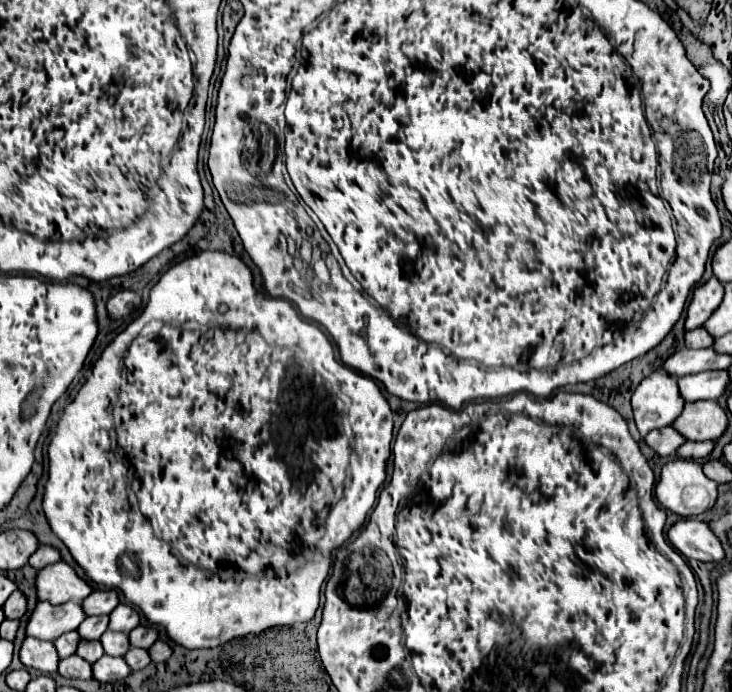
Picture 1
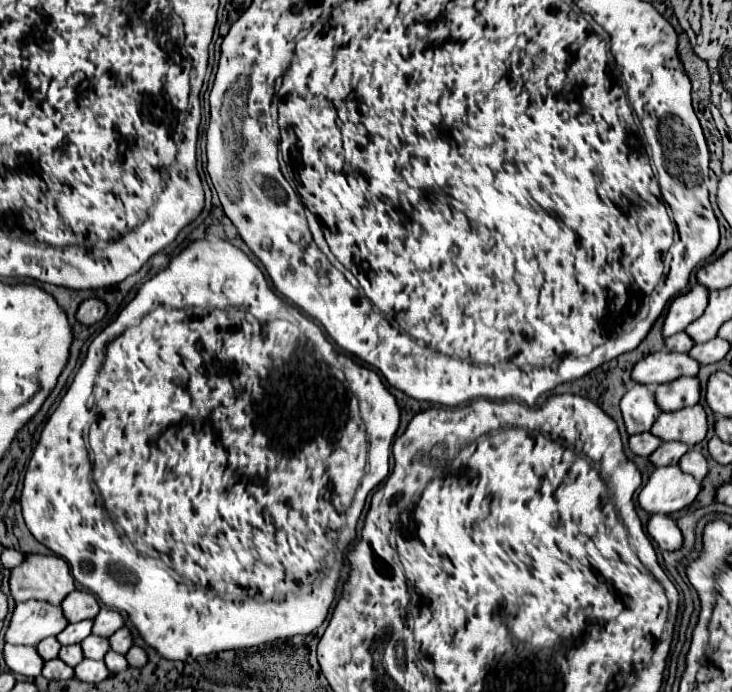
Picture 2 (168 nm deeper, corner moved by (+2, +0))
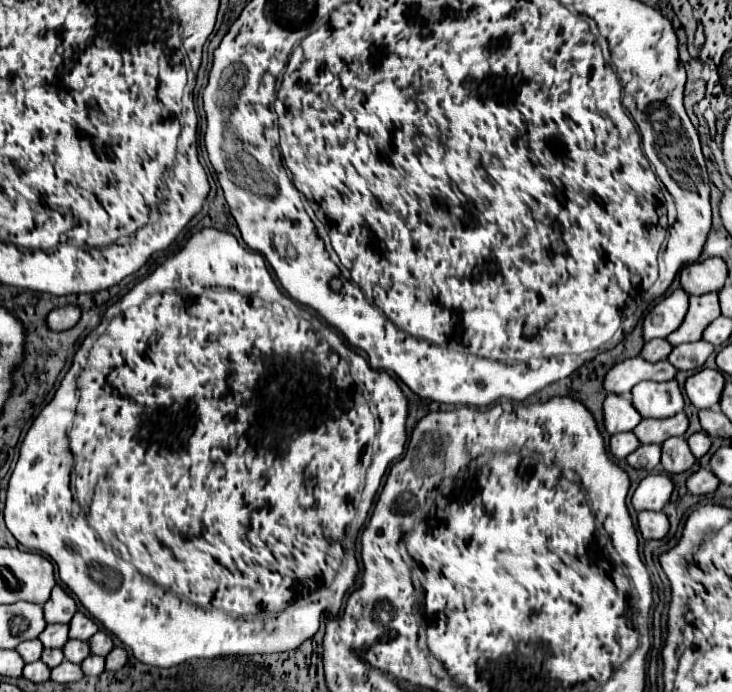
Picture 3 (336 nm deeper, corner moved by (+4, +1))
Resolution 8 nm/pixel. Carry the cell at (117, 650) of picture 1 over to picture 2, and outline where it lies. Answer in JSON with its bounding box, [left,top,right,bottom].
[82,635,110,659]

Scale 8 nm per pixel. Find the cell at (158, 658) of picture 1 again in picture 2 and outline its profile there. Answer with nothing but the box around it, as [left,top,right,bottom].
[126,647,148,667]

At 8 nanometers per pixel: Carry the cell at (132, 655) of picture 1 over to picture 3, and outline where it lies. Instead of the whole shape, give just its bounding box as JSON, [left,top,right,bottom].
[80,656,104,676]

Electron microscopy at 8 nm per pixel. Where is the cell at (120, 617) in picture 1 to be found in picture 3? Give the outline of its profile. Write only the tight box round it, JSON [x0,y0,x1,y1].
[68,612,98,642]

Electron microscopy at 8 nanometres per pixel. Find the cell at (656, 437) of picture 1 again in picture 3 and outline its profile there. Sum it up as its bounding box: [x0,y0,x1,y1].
[610,432,640,458]

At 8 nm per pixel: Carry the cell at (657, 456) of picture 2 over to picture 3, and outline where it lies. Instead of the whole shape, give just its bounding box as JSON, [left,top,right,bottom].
[626,444,660,470]

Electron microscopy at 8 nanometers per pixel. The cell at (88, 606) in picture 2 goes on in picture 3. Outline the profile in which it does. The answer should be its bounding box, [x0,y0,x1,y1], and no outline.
[42,586,76,624]

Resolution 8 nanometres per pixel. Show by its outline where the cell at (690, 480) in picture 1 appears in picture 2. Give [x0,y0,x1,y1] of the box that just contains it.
[638,465,700,515]

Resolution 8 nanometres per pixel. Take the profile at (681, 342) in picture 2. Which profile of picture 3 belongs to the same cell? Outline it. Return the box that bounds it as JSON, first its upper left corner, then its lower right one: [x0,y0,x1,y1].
[640,338,672,362]

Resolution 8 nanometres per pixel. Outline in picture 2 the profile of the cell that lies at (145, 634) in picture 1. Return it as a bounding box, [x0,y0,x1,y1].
[110,627,134,653]

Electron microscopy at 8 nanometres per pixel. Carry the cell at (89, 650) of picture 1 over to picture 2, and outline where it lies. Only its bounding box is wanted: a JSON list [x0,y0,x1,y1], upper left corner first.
[58,643,84,667]

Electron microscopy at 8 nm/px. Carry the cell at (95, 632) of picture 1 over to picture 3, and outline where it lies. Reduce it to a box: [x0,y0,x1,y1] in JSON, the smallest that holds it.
[38,624,68,648]

